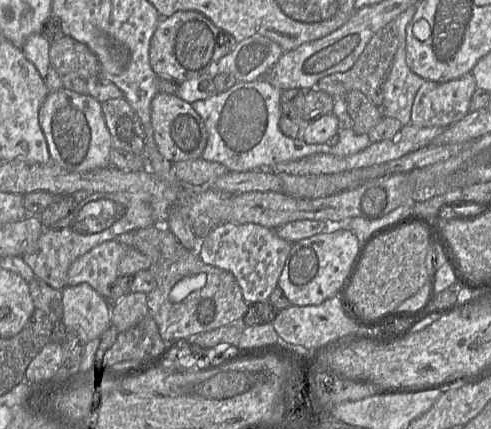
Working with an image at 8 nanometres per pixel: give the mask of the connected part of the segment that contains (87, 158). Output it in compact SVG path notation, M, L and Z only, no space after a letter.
M68 89L49 92L39 110L39 124L46 138L52 161L74 172L87 172L111 165L112 140L101 103L89 94Z

